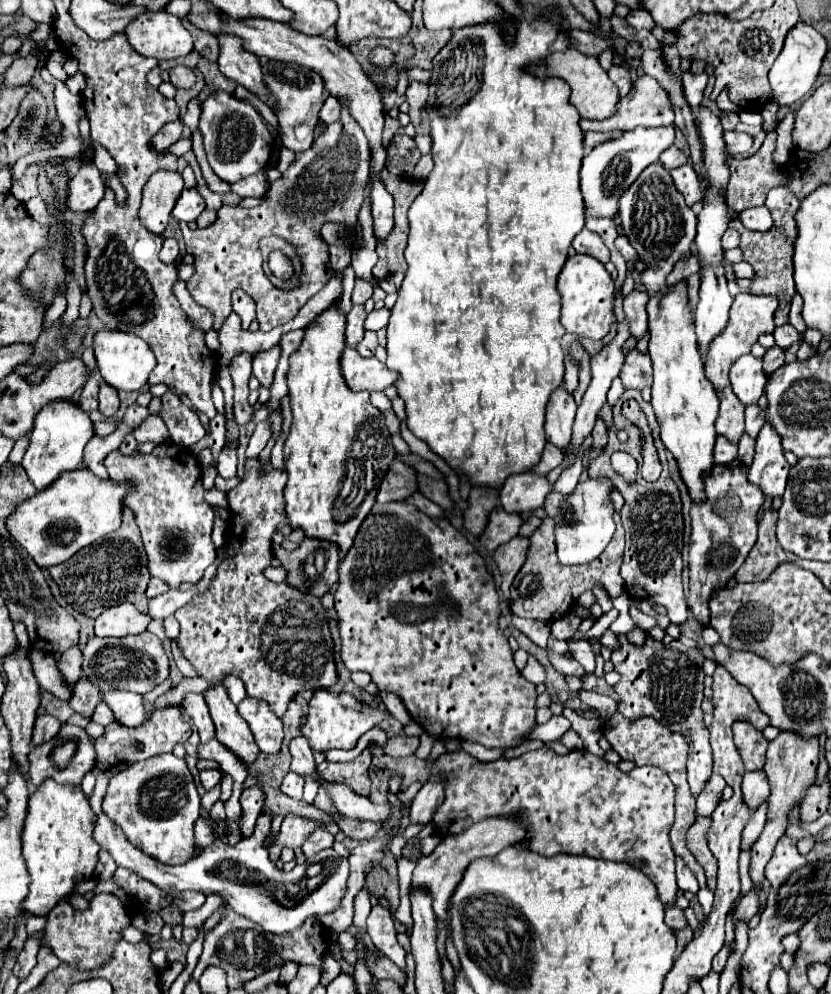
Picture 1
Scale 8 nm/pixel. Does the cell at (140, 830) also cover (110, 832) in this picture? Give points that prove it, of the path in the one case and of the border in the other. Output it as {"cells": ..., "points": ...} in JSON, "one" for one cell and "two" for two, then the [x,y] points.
{"cells":"two","points":[[101,812],[109,816],[113,822],[116,822],[121,827],[123,834],[125,834],[127,840],[133,846],[142,850],[147,856],[151,856]]}

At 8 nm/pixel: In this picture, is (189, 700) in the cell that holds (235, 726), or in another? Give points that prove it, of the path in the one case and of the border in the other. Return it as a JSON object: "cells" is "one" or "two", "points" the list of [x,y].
{"cells":"two","points":[[204,694],[207,706],[209,707],[209,712],[213,724],[215,725],[216,739]]}

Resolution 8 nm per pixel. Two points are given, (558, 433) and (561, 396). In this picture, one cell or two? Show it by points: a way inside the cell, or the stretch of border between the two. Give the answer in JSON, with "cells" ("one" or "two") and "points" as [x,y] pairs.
{"cells":"one","points":[[556,431]]}

